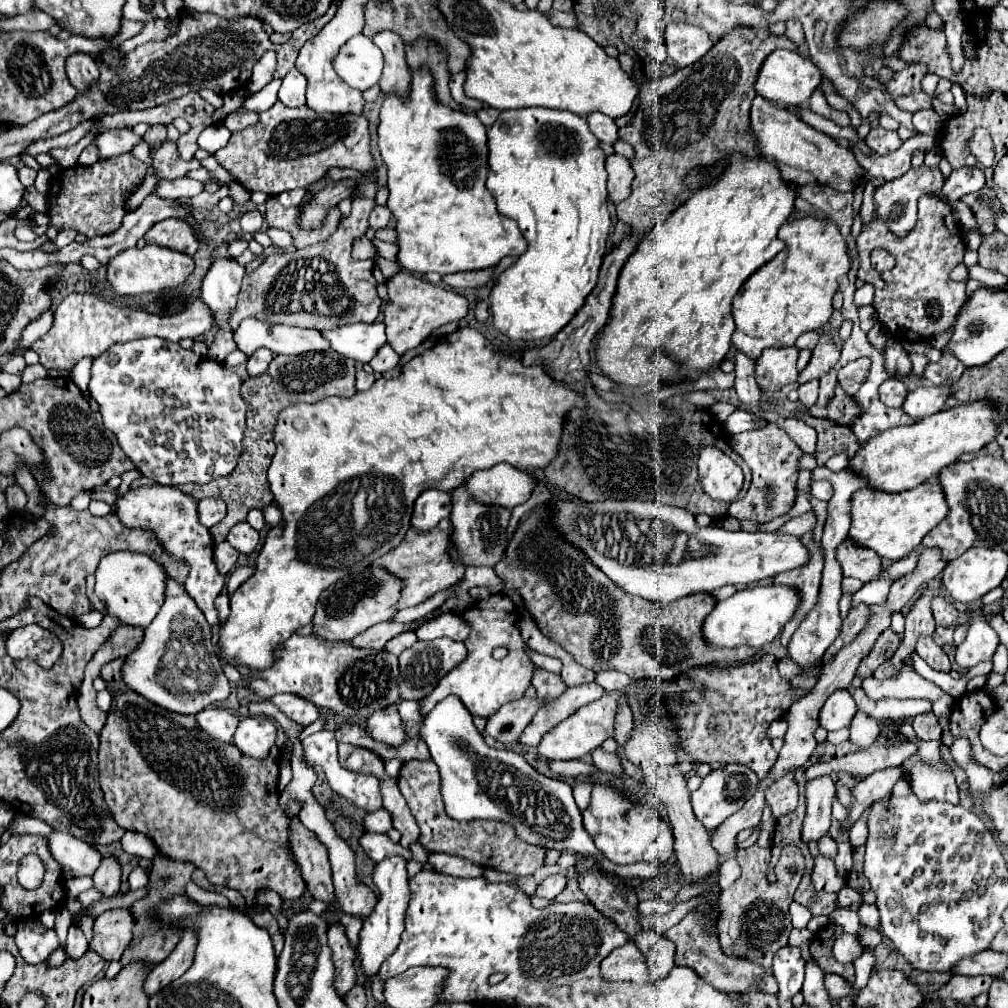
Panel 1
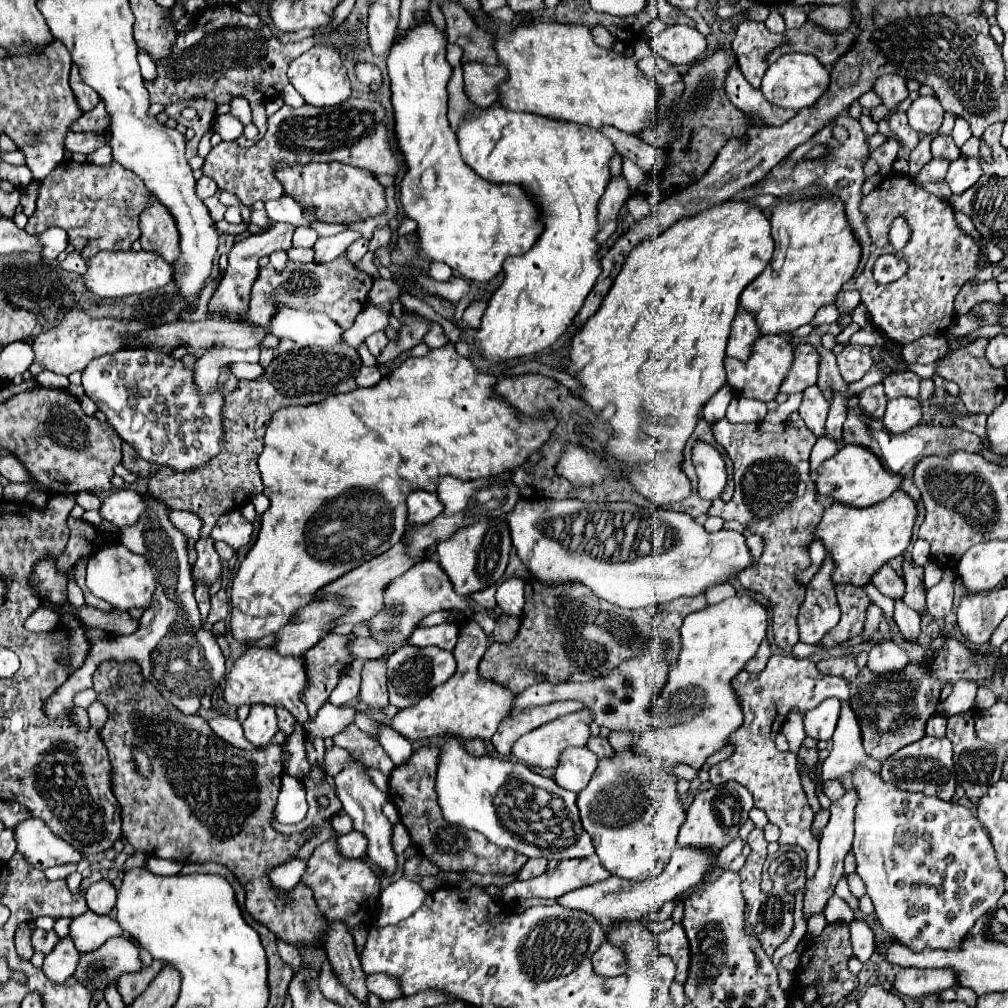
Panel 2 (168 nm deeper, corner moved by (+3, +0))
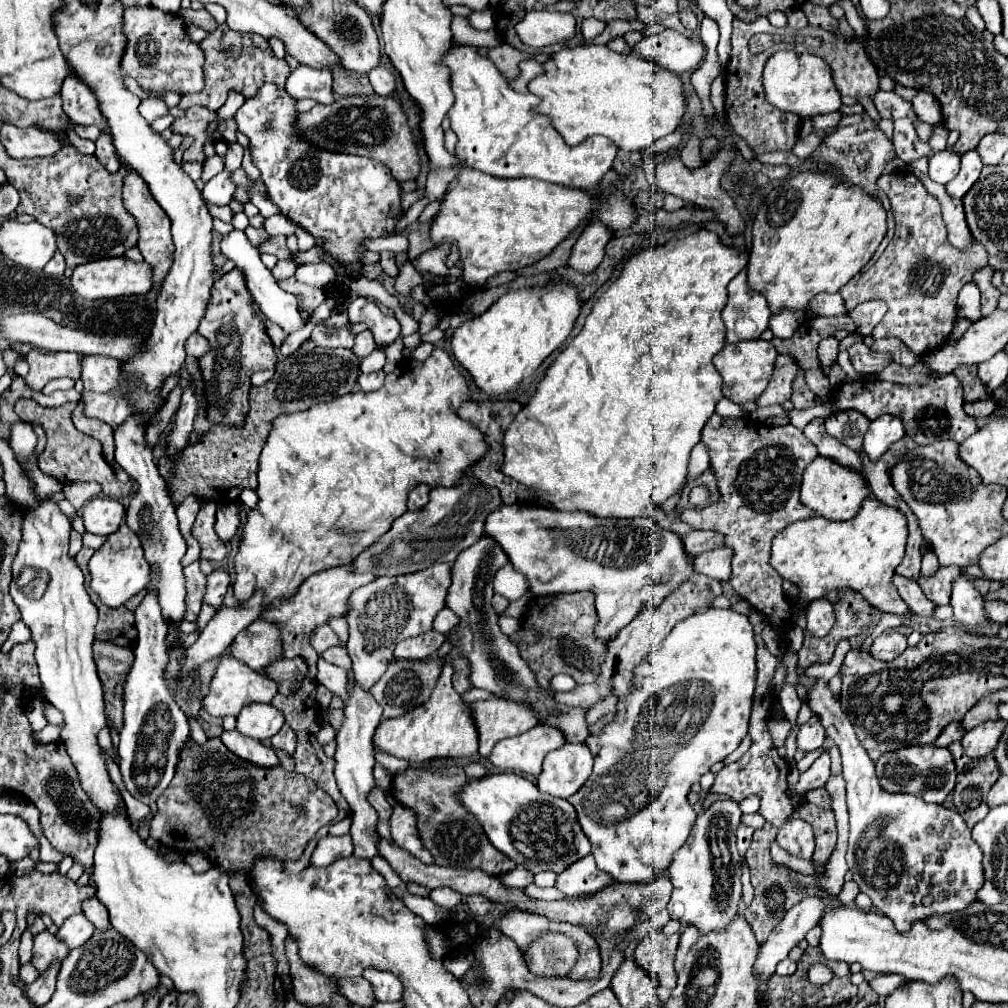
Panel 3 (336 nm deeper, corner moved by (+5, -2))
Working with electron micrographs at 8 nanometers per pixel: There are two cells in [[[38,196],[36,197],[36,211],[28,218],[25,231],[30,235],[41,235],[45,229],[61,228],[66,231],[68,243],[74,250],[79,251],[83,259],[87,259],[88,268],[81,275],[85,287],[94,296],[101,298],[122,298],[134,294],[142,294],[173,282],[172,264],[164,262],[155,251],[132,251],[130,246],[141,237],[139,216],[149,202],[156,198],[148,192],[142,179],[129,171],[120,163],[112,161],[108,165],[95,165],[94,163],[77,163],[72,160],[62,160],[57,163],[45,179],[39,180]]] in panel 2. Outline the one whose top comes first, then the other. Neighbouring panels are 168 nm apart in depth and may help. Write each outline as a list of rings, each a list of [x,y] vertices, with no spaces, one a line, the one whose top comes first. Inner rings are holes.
[[[62,160],[39,184],[36,211],[28,218],[25,231],[39,236],[45,229],[61,228],[83,259],[91,259],[101,251],[130,250],[132,243],[141,237],[140,213],[156,199],[136,173],[116,161],[95,165]]]
[[[101,251],[87,259],[88,268],[81,275],[85,287],[94,296],[101,298],[122,298],[142,294],[173,282],[172,264],[164,262],[155,251]]]

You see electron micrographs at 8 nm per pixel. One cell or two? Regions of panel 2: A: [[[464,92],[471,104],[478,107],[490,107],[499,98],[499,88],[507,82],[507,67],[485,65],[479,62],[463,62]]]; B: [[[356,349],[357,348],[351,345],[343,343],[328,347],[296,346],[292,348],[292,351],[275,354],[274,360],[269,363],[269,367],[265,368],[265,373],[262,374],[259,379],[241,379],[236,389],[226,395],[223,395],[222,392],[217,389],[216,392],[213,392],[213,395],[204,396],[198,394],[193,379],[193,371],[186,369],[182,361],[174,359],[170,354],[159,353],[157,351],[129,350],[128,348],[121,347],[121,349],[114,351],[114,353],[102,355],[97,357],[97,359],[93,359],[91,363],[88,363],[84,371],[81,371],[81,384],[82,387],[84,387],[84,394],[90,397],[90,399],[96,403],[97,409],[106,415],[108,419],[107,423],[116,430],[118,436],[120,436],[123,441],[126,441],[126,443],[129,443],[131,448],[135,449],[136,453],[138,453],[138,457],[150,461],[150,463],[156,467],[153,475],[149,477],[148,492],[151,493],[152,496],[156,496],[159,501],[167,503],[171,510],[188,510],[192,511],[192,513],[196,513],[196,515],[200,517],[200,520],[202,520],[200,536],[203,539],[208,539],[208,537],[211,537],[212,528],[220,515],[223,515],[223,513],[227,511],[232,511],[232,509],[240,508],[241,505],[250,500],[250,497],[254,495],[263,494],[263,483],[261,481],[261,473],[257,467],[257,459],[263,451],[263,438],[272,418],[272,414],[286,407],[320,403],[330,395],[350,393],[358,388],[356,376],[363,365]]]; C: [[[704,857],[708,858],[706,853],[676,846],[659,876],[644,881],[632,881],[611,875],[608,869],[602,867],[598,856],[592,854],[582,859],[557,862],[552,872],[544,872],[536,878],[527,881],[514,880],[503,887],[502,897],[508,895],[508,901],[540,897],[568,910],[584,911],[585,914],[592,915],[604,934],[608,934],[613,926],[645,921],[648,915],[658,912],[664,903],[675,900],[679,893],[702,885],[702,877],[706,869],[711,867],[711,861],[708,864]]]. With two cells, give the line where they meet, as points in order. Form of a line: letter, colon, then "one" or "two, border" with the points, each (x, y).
A: one
B: two, border (224, 395), (221, 407), (222, 448), (190, 470), (179, 471), (166, 465), (156, 468)
C: two, border (611, 875), (597, 882), (573, 888), (561, 894), (553, 901)

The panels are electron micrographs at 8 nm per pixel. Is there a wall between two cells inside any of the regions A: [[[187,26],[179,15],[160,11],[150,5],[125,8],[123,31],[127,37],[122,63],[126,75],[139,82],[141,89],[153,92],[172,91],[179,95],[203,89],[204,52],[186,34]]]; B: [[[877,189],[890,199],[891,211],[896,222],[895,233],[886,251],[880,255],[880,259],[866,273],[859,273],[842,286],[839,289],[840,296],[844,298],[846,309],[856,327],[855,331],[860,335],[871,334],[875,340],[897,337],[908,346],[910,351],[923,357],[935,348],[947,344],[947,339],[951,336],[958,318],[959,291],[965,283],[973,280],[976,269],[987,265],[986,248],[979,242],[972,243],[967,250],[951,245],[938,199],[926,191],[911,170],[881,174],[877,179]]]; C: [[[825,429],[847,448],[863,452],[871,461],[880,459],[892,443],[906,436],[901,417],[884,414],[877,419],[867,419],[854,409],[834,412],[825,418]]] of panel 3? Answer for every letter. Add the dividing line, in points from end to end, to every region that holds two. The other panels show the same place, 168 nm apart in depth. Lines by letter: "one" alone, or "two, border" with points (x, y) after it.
A: one
B: two, border (849, 312), (866, 300), (882, 300), (887, 309), (871, 330), (871, 334)
C: two, border (872, 420), (863, 435), (863, 447)

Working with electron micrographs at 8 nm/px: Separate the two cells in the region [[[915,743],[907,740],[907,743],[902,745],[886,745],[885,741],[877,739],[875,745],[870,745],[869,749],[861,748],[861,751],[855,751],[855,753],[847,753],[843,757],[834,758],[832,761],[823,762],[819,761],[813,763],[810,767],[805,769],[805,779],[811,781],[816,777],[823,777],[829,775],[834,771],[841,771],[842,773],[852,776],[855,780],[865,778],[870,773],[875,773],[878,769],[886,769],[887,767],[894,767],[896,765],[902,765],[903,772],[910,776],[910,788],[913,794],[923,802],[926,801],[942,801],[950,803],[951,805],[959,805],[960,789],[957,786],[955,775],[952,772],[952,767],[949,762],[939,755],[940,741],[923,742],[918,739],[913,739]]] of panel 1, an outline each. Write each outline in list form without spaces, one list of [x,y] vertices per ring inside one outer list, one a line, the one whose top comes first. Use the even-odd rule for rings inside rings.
[[[877,739],[877,743],[870,746],[869,749],[861,748],[861,751],[847,753],[832,761],[813,763],[805,769],[805,779],[811,781],[834,771],[841,771],[857,780],[867,777],[870,773],[875,773],[878,769],[902,765],[907,758],[916,755],[916,751],[918,751],[918,745],[909,740],[902,745],[891,747],[891,745],[886,745],[885,741]]]
[[[913,741],[918,751],[902,763],[904,774],[910,776],[912,793],[923,802],[935,800],[959,805],[961,797],[956,776],[950,763],[939,755],[942,742]]]

